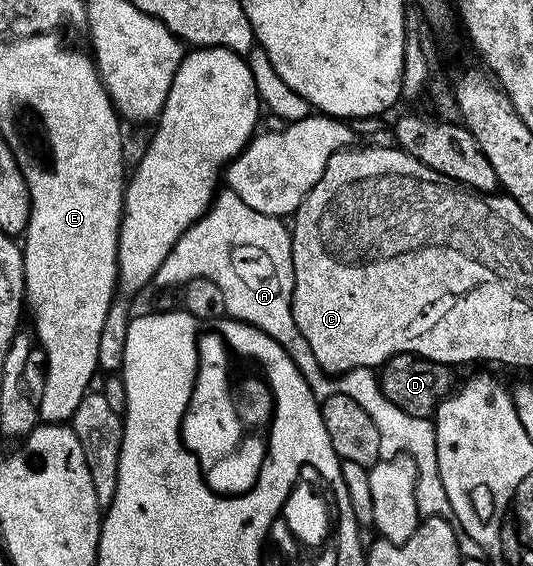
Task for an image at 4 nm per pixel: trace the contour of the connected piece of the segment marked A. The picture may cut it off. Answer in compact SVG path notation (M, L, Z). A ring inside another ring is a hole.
M220 190L207 214L192 223L183 232L181 239L177 239L173 251L169 251L165 263L161 263L154 284L159 287L182 287L198 277L213 279L213 283L221 287L221 295L225 295L225 307L238 320L265 331L265 335L277 339L277 343L285 347L301 375L311 384L316 398L340 393L349 395L349 399L357 399L357 404L368 413L369 419L377 423L377 431L381 431L380 460L409 454L417 463L417 507L420 516L443 518L458 528L457 517L453 515L453 507L449 504L445 487L441 486L440 472L437 470L434 424L428 418L407 415L389 403L379 386L375 369L354 369L335 376L324 373L313 351L309 349L305 335L297 331L291 310L295 286L291 235L290 228L282 218L253 211L241 202L241 197L235 192Z

